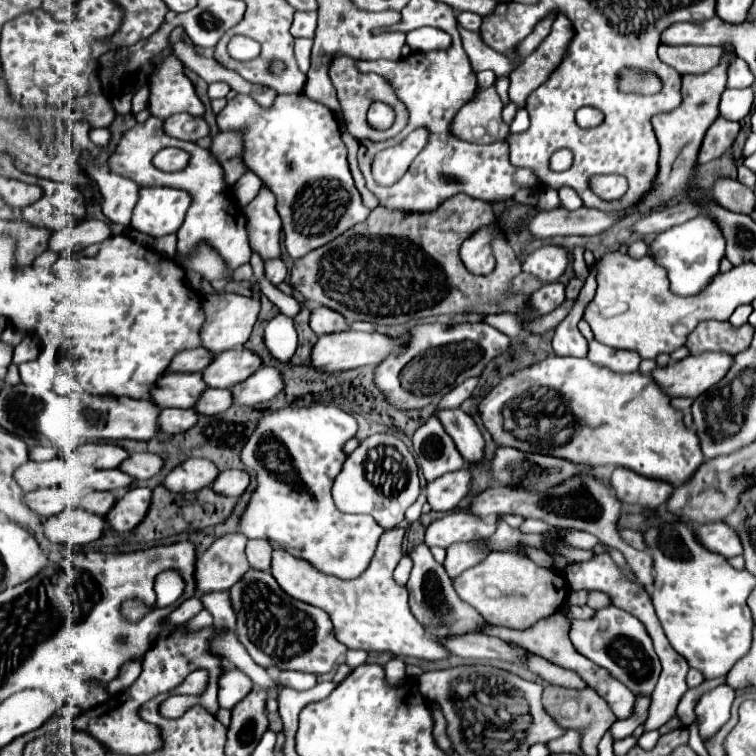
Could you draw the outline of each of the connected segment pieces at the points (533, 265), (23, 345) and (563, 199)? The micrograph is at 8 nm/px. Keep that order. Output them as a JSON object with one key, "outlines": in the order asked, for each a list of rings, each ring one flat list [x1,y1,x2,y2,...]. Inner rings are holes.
{"outlines":[[[542,246,542,248,538,248,538,250,534,250,532,254,526,256,522,270,526,274,536,276,544,284,550,284,550,282,556,282,564,274,568,262,570,260,568,260,566,248]],[[24,336,24,340,14,348,14,364,22,364,28,360,36,360,40,354,40,338,38,336]],[[562,186,558,190,558,196,560,196,560,206,566,210,576,210,582,206,582,200,578,198,578,194,574,190,570,190,568,186]]]}

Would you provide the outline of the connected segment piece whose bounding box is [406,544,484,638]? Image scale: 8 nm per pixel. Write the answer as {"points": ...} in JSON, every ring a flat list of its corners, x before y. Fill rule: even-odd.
{"points":[[420,544,410,552,410,558,414,560,414,568,406,582,406,590,410,594,410,610,418,618,418,622,422,622,426,630,430,630,430,636,446,638,450,634,476,632,476,626,484,624,482,616,478,616,470,606,466,606,466,602,458,598,452,580,448,578,444,566,432,558,430,548,426,544]]}

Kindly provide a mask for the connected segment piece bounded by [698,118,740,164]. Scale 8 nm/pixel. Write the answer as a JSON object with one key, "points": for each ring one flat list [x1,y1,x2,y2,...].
{"points":[[718,118,706,132,700,152,698,152,698,164,706,164,718,156,722,156,736,140,740,132,738,122,730,122,724,118]]}

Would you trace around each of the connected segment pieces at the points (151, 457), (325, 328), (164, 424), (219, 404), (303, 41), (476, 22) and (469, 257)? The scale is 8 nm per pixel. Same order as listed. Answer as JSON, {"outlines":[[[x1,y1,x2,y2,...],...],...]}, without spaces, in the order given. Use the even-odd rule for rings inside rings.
{"outlines":[[[130,454,120,466,118,470,122,470,124,474,132,476,134,480,148,480,154,474,158,474,162,468,162,458,156,454]],[[316,306,316,308,312,310,310,326,312,326,312,330,314,330,318,336,348,330,348,324,346,324,344,316,338,314,338,312,334,312,334,310,330,310,330,308,324,308,324,306]],[[164,408,158,414,158,428,164,434,178,434,190,430,198,422,198,414,194,410,180,410,180,408]],[[206,390,200,398,198,404,194,404,192,408,200,414,200,416,210,416,210,414,218,414,222,410,226,410,228,406,232,406,230,400,230,390]],[[298,38,294,44,294,54,298,60,298,68,306,74,310,68,310,48,312,48,312,40,308,38]],[[458,12,456,20,460,26,480,26,482,24,482,18,474,12]],[[480,230,474,238,468,238,462,248,460,256,468,272,472,274,488,274,494,270,494,256,490,254,490,238,494,230]]]}

